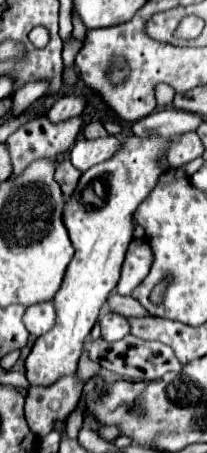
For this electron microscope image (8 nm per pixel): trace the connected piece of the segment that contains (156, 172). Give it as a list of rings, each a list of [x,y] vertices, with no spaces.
[[[130,134],[112,158],[82,174],[76,192],[66,202],[64,224],[76,252],[68,264],[64,282],[60,286],[62,290],[54,296],[56,324],[48,334],[36,340],[26,358],[26,378],[32,386],[48,386],[56,382],[56,378],[76,370],[84,338],[90,334],[94,322],[98,320],[100,308],[120,278],[128,244],[134,238],[134,212],[138,204],[144,202],[156,188],[164,172],[162,158],[166,156],[170,142],[172,138],[158,134]]]

